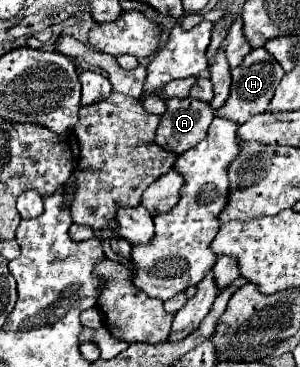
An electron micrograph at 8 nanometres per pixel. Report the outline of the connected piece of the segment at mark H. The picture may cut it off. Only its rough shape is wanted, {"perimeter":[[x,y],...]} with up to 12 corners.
{"perimeter":[[264,48],[232,70],[214,114],[244,124],[268,112],[284,70]]}

